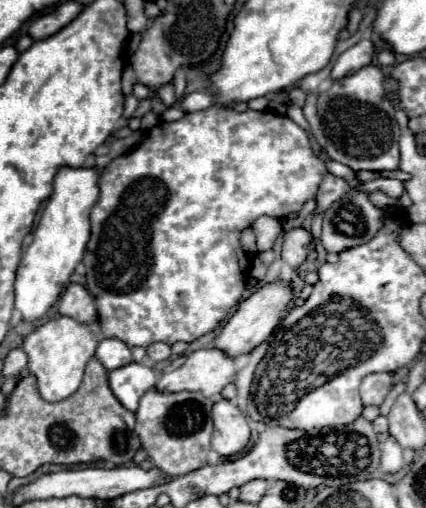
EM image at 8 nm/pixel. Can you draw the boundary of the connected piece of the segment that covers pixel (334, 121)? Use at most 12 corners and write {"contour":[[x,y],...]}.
{"contour":[[378,65],[318,95],[326,155],[354,171],[400,165]]}

